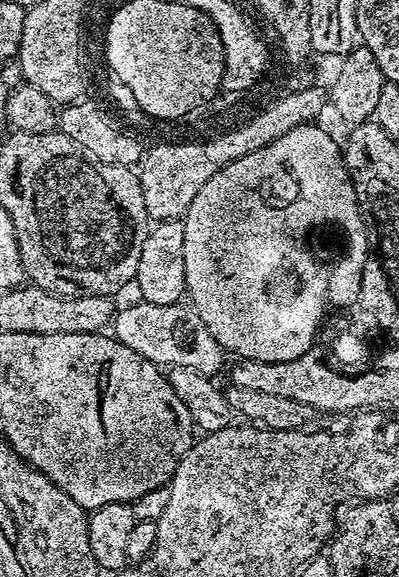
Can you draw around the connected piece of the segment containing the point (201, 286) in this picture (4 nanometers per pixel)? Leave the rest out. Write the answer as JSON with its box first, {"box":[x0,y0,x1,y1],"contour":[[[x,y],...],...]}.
{"box":[187,126,365,362],"contour":[[[317,126],[295,127],[292,133],[279,137],[261,151],[253,151],[242,161],[229,164],[187,211],[189,264],[195,268],[197,294],[205,298],[206,315],[214,314],[238,334],[237,350],[241,358],[259,356],[262,362],[282,362],[314,349],[318,334],[313,331],[313,322],[323,322],[326,317],[321,302],[317,298],[305,298],[305,286],[285,286],[285,274],[293,266],[293,254],[301,254],[297,250],[297,238],[301,238],[301,230],[309,222],[321,218],[334,218],[344,226],[353,226],[353,230],[365,230],[353,183],[345,173],[339,142]]]}

